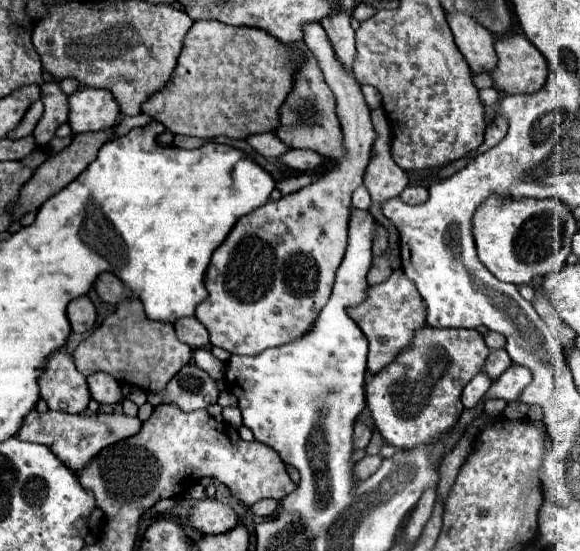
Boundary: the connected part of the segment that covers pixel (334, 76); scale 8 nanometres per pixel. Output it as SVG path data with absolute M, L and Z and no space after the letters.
M308 23L302 27L304 41L318 67L322 69L328 87L336 97L336 115L340 119L344 131L344 147L346 157L336 163L332 173L320 177L312 185L282 197L280 201L268 201L266 205L254 209L252 213L244 215L238 225L230 231L224 243L214 251L210 267L206 271L206 289L208 299L196 307L196 317L206 325L210 333L210 343L214 347L226 349L232 355L258 355L264 349L286 345L298 337L302 337L314 325L318 313L328 303L332 293L334 275L338 265L342 263L346 251L346 233L348 233L348 219L352 211L350 197L358 185L362 185L364 171L370 163L372 145L378 139L378 133L370 121L370 109L366 107L364 95L354 73L346 71L338 61L332 43L322 29L320 23Z

